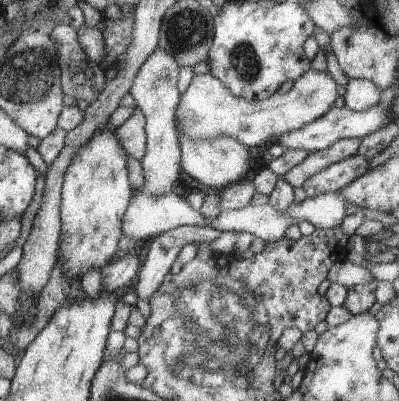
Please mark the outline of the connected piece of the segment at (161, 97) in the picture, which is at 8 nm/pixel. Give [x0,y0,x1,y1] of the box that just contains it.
[129,49,182,196]

